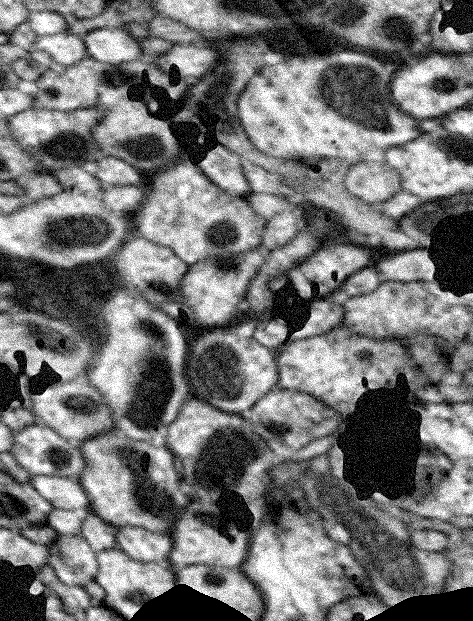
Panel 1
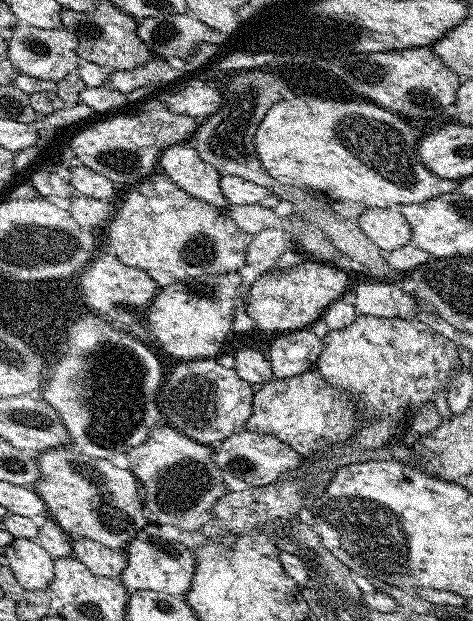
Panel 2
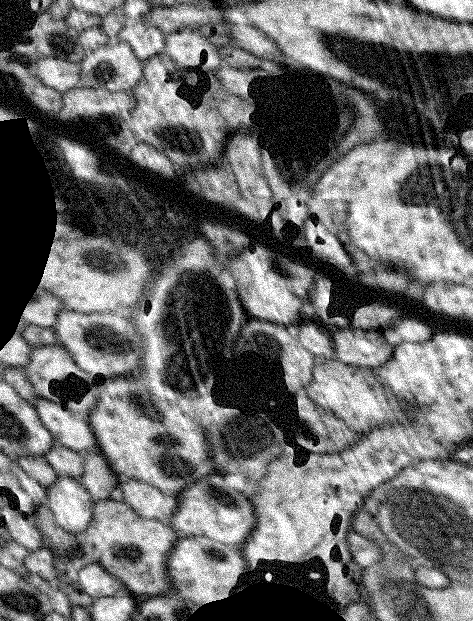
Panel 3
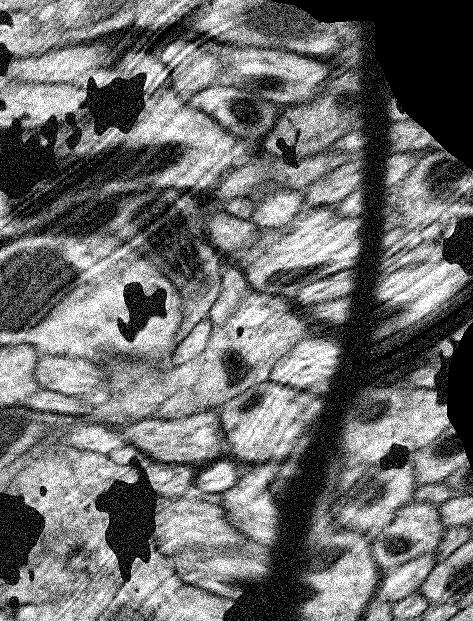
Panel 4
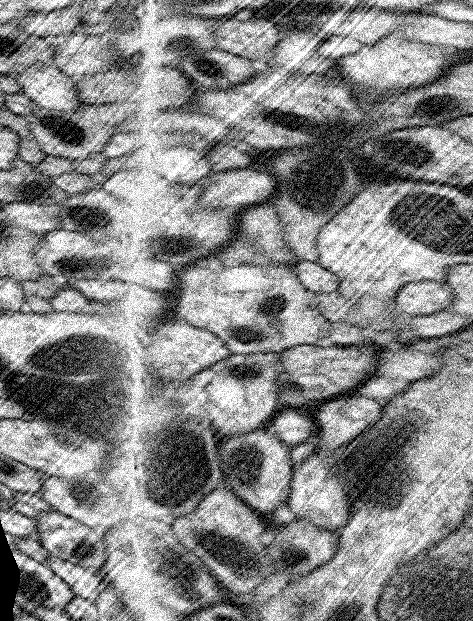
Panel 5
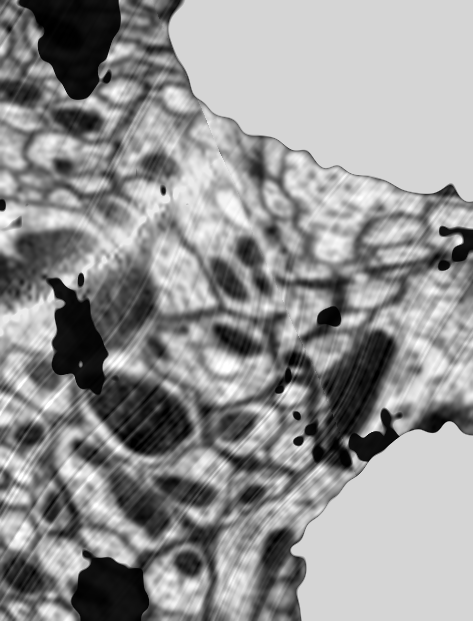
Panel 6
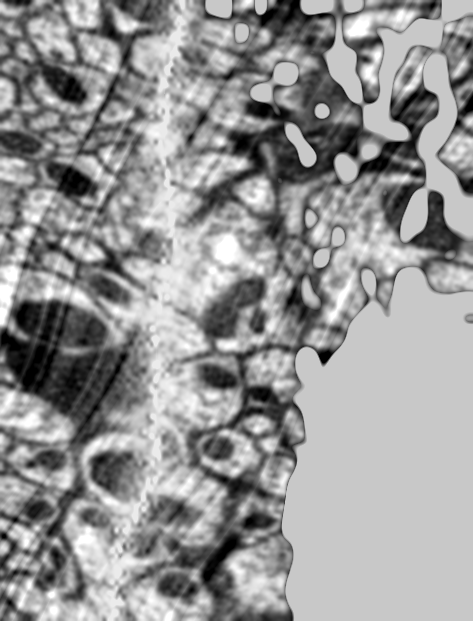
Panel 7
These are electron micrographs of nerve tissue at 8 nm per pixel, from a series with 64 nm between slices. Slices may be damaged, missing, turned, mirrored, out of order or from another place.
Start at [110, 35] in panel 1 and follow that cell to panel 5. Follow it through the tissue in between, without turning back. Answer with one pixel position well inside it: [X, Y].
[183, 165]

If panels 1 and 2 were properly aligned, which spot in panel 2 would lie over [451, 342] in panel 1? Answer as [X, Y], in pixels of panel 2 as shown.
[412, 393]

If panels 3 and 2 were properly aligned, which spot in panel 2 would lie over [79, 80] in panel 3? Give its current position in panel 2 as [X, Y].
[32, 141]

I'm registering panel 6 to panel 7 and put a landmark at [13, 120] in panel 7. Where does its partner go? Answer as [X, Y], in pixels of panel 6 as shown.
[5, 67]

